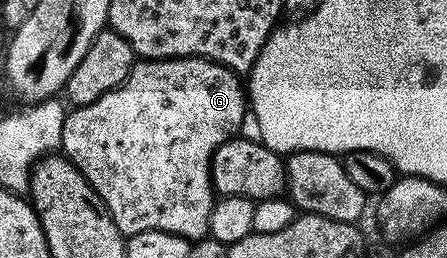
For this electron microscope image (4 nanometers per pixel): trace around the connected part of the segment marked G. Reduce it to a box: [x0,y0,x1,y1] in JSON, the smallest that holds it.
[60,56,246,242]

